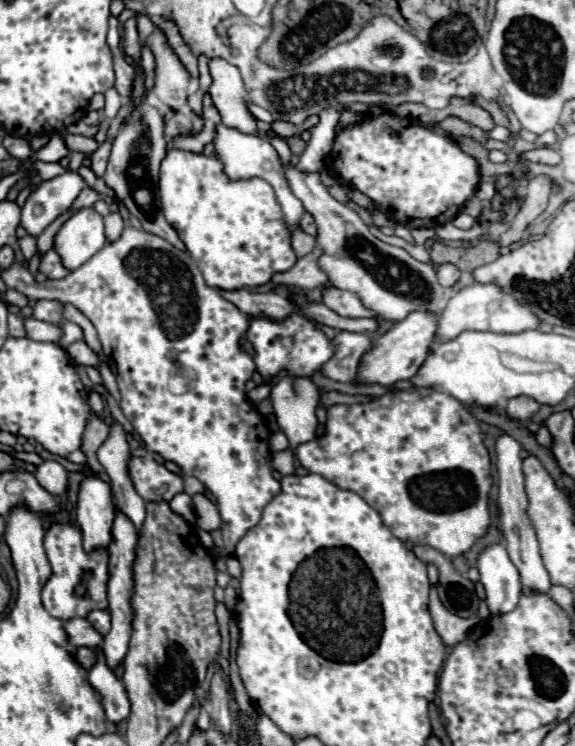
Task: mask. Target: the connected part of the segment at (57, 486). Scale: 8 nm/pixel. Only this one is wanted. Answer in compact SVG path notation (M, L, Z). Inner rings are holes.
M53 460L43 462L43 464L37 468L35 476L37 476L39 484L41 484L45 490L49 490L49 492L53 492L53 494L57 494L57 496L67 494L67 488L69 488L67 472L65 472L65 468L63 468L59 462L53 462Z

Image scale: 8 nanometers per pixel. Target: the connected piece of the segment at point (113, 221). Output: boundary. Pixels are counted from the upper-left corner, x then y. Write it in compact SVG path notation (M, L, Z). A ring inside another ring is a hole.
M109 214L105 218L105 236L107 236L107 242L117 240L117 236L121 236L121 230L123 230L121 216L119 214Z

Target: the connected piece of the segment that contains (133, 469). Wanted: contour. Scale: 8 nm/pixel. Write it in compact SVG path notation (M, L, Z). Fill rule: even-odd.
M131 458L129 464L129 476L137 490L137 494L145 502L159 502L159 500L171 500L175 494L183 492L183 480L181 476L169 472L163 464L157 464L153 458ZM159 486L167 486L169 492L163 496L155 496L155 490Z

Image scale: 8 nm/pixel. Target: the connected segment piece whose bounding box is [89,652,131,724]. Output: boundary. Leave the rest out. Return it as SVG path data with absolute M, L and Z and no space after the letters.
M101 652L97 658L97 664L89 670L89 682L101 694L103 708L105 708L107 720L111 724L117 724L129 716L131 702L129 702L127 690L125 690L123 682L113 674L113 670L107 668Z

